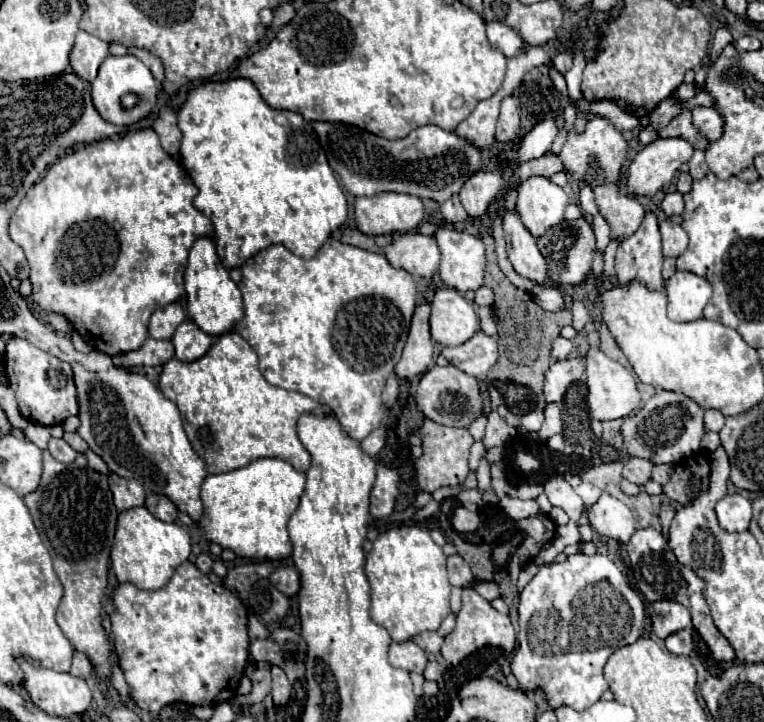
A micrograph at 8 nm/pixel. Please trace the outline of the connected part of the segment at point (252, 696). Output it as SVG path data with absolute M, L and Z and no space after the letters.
M247 666L244 674L252 680L252 692L248 696L236 696L238 702L242 702L244 706L250 706L254 702L262 702L266 698L266 694L270 692L270 670L259 666Z

